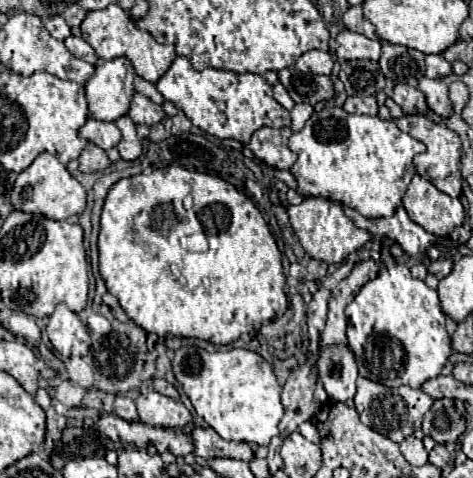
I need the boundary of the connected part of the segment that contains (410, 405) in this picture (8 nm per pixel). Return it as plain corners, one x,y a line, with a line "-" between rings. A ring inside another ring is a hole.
358,378
358,392
354,396
354,408
360,416
360,420
376,430
378,434
390,438
392,442
402,442
406,436
414,434
416,428
420,428
424,414
430,410
434,404
434,398
426,394
424,390
412,390
410,386
400,386
400,388
388,388
378,382
372,382
368,378

